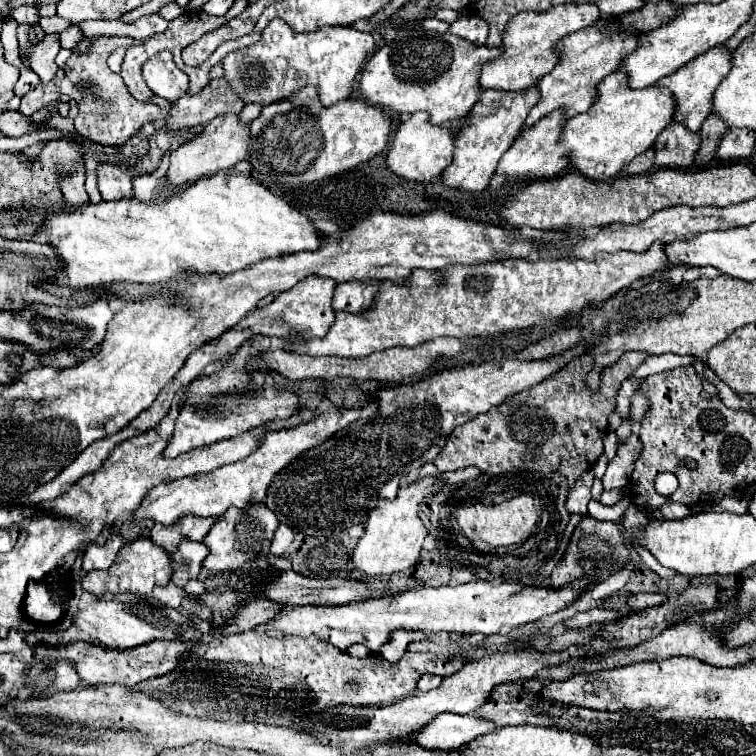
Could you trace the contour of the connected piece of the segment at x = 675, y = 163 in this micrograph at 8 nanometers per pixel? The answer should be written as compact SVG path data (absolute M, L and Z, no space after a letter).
M681 122L669 124L655 142L657 166L667 166L667 168L691 166L699 150L699 144L701 136L697 132L689 132L685 124Z

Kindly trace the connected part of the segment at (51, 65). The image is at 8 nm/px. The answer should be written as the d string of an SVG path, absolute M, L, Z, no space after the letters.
M47 34L41 42L33 44L29 50L19 48L19 58L21 60L29 60L29 68L39 74L41 84L49 82L55 72L57 72L57 64L55 64L55 56L59 54L61 44L59 44L59 34Z

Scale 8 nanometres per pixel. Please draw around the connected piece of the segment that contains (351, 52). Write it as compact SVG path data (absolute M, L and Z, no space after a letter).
M271 20L269 26L263 30L261 40L257 44L237 50L237 52L231 52L229 56L225 56L223 66L225 66L225 78L231 82L231 88L247 104L251 104L251 102L257 102L257 104L279 102L279 100L289 98L301 86L315 86L321 94L321 102L325 106L331 106L331 104L337 104L351 96L357 74L361 72L363 64L375 54L375 50L377 50L377 40L373 34L359 32L349 26L327 26L327 28L309 32L309 34L299 34L299 32L293 32L283 20Z

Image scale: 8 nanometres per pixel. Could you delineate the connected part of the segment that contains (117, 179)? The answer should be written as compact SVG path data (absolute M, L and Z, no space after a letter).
M99 162L97 166L97 188L105 200L115 200L117 196L133 196L131 174L119 164Z

